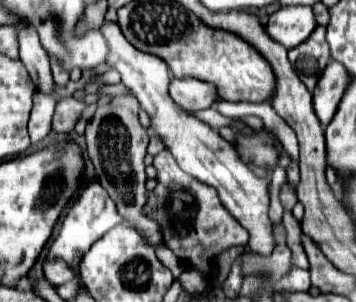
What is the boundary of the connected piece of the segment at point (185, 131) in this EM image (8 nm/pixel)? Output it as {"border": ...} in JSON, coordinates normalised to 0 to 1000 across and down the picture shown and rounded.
{"border":[[[289,79],[284,106],[306,139],[301,212],[312,212],[323,232],[340,238],[346,278],[374,298],[396,358],[424,377],[424,437],[447,444],[458,457],[463,483],[480,497],[486,523],[497,530],[497,543],[514,570],[553,589],[559,603],[576,603],[576,609],[598,616],[615,636],[615,656],[621,656],[626,682],[699,768],[699,828],[728,841],[728,848],[756,848],[772,821],[767,742],[750,715],[750,695],[756,695],[756,642],[750,642],[756,589],[750,583],[744,589],[716,583],[711,563],[699,563],[677,536],[654,477],[643,477],[604,430],[593,430],[581,411],[570,411],[553,391],[520,377],[497,344],[486,344],[486,331],[469,305],[469,285],[480,272],[475,225],[458,199],[447,199],[430,179],[407,179],[407,172],[374,159],[351,132],[351,119],[340,113],[329,79]]]}

